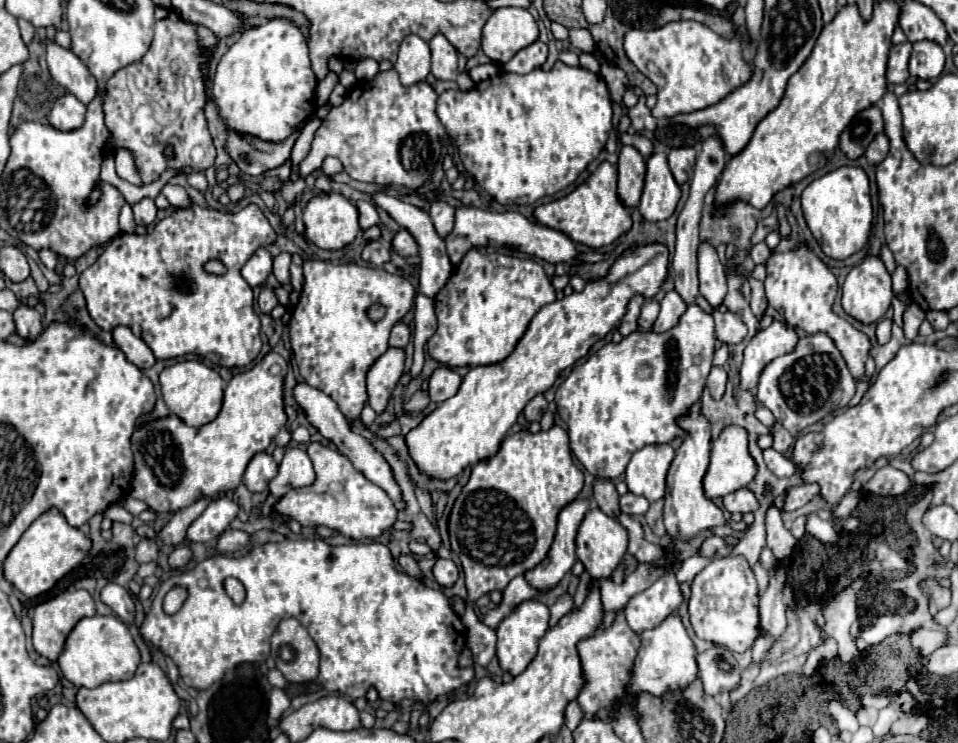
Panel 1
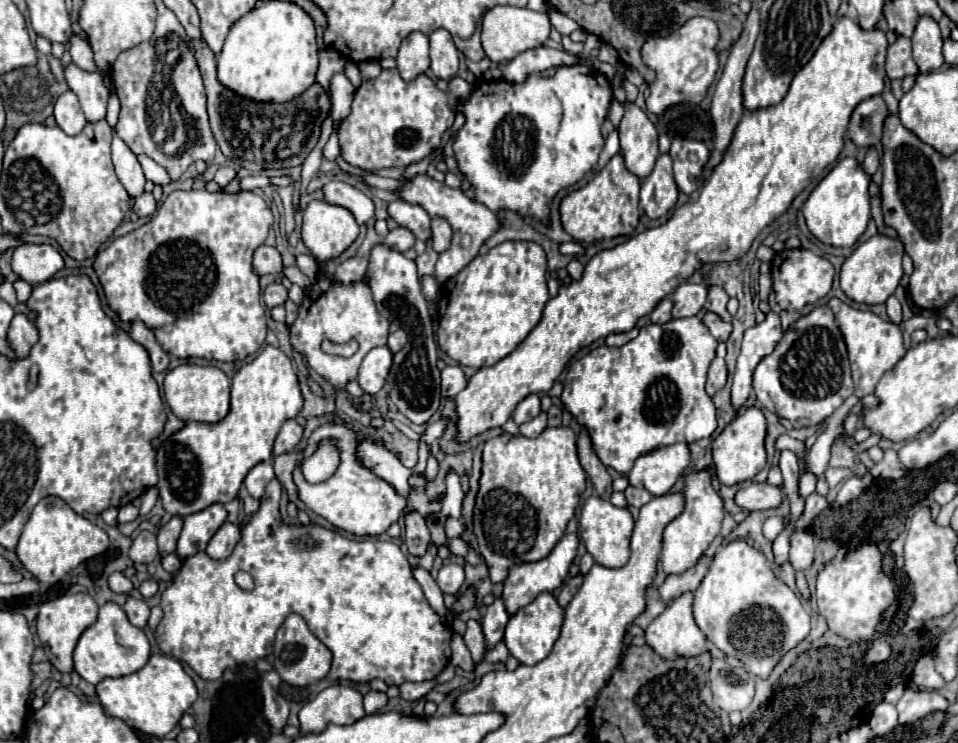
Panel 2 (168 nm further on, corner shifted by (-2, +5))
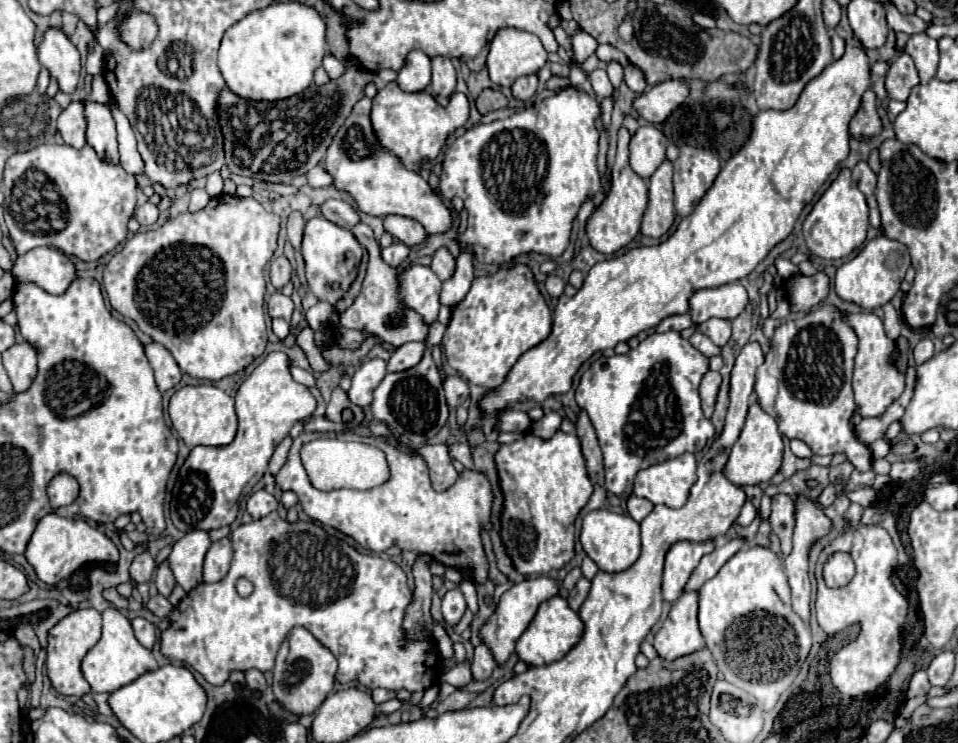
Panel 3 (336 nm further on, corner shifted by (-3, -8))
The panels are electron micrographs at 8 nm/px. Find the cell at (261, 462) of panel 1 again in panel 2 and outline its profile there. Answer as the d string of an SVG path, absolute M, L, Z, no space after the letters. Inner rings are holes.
M262 461L262 463L254 465L254 467L248 471L248 475L246 475L246 479L244 479L244 485L246 485L246 489L248 489L248 493L250 493L252 497L260 499L260 497L264 495L266 483L268 483L270 479L274 479L274 477L276 477L276 475L274 475L272 463L270 463L270 461Z

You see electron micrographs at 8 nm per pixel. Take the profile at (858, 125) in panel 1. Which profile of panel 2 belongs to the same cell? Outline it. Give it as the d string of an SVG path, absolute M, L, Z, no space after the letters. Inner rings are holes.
M874 95L872 99L862 101L854 109L848 125L848 137L852 139L852 143L856 147L872 147L880 143L882 123L886 115L888 115L888 109L880 95Z

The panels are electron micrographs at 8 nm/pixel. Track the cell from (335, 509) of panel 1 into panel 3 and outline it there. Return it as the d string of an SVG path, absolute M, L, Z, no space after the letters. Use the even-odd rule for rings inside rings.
M301 432L293 440L287 464L275 474L275 484L281 490L293 490L307 516L321 524L341 530L343 534L355 538L367 550L385 552L391 546L399 546L401 550L411 550L417 556L431 556L443 566L469 572L473 584L487 582L489 562L485 558L481 530L485 532L491 530L493 494L491 482L483 472L465 468L451 488L447 488L445 492L435 492L429 482L427 464L417 452L401 450L379 436L363 438L355 432L329 432L329 434ZM321 436L339 440L357 440L381 448L387 454L391 466L391 482L385 482L371 490L353 490L353 488L341 488L331 492L317 490L301 464L299 448L301 444Z

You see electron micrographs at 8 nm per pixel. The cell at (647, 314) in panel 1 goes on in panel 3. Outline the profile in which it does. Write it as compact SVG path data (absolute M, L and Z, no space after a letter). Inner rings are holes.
M679 314L679 316L669 316L669 318L665 318L655 330L657 330L657 332L667 332L667 330L677 330L677 332L681 332L681 330L691 328L691 326L695 326L695 322L691 320L691 316L689 316L689 314Z

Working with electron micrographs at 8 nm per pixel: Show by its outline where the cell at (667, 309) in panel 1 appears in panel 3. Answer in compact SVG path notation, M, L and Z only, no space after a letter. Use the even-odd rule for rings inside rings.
M731 282L719 288L709 288L709 290L697 290L691 300L691 316L695 324L701 324L709 318L725 318L733 320L737 318L745 306L749 304L749 296L745 286L739 282Z

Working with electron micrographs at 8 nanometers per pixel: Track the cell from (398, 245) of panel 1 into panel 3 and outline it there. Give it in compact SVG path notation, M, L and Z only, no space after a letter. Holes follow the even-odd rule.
M393 242L391 246L387 246L387 248L381 248L381 258L383 258L383 262L385 264L389 264L389 266L399 266L405 258L407 258L407 254L409 254L409 246L405 246L403 242Z

